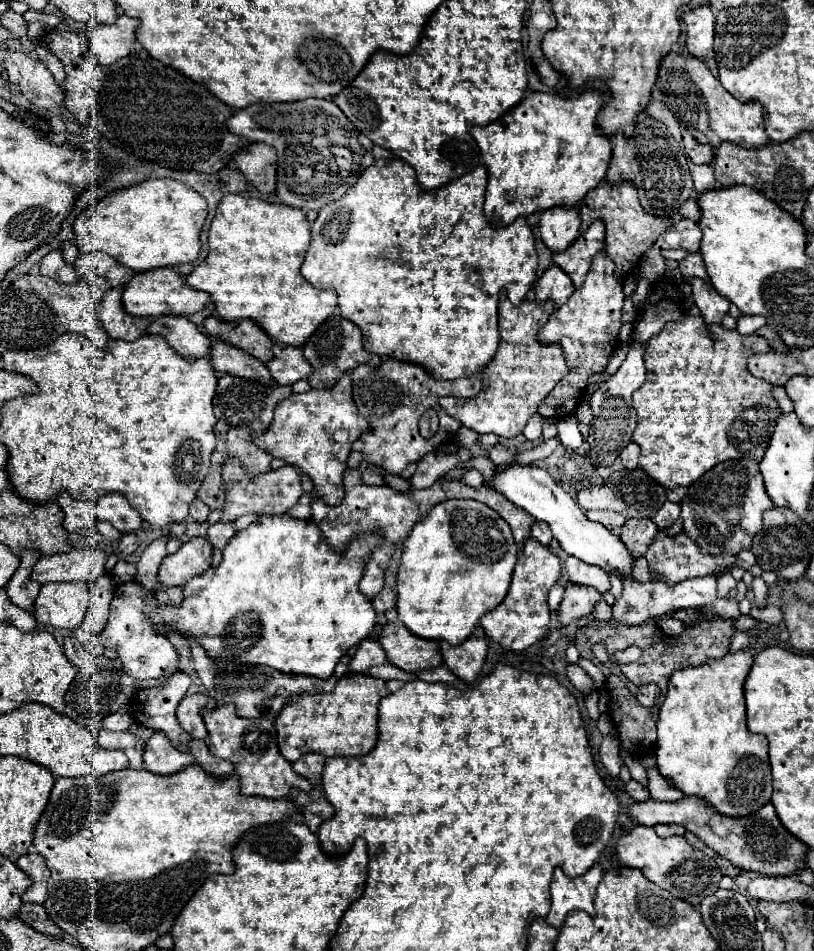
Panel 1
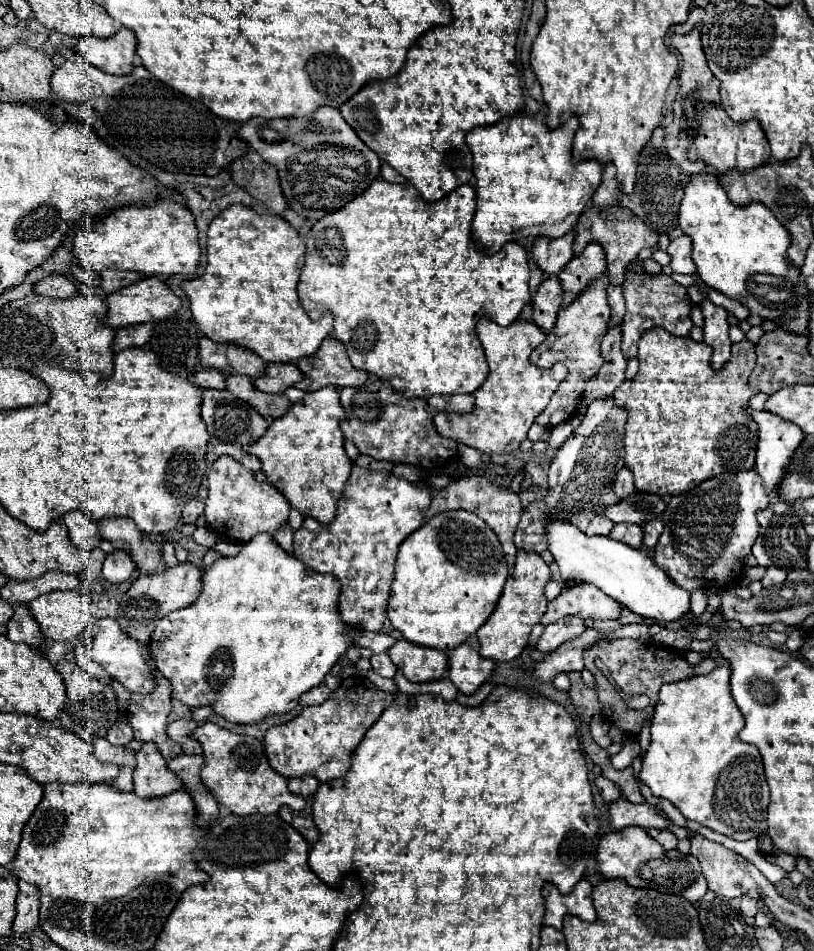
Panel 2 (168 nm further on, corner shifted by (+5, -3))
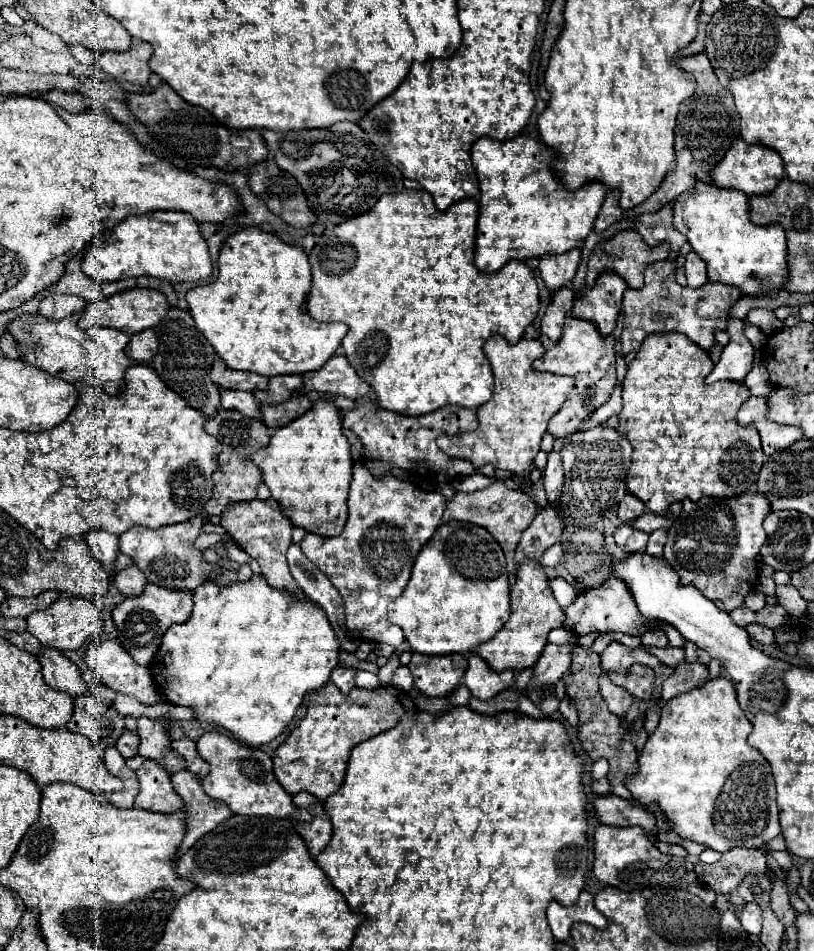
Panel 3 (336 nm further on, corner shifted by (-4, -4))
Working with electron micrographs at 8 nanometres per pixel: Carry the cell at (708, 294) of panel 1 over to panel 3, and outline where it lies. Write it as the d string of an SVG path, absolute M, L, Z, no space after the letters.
M728 320L730 344L722 350L720 362L714 366L712 374L706 378L706 384L714 384L720 380L726 382L744 382L746 374L752 370L754 348L744 336L744 320Z

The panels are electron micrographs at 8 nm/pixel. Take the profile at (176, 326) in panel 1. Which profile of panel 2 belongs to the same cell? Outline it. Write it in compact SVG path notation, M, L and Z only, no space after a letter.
M203 367L195 371L193 383L201 389L225 389L225 377L219 375L219 371L203 371Z

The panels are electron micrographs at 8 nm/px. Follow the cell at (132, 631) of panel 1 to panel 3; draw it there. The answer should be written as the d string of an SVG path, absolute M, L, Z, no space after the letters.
M106 640L102 644L92 644L84 656L86 666L90 668L90 672L94 674L94 678L98 682L102 682L106 688L120 692L120 694L128 694L134 696L138 702L150 706L150 704L158 704L160 702L160 692L156 692L156 686L152 682L152 676L148 672L148 668L138 666L132 656L120 646L118 640Z

